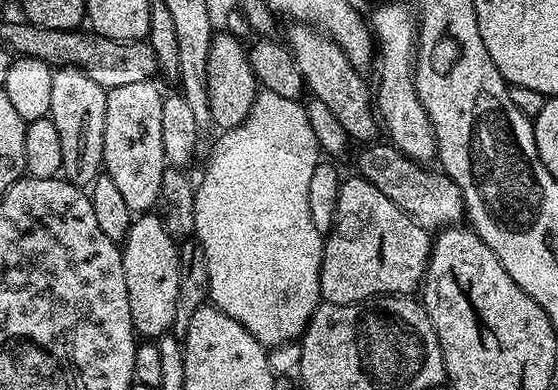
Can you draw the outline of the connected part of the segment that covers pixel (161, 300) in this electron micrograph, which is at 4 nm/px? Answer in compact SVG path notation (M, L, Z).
M142 213L131 222L121 248L132 325L139 336L157 341L173 328L176 317L176 289L180 289L179 244L157 214Z

